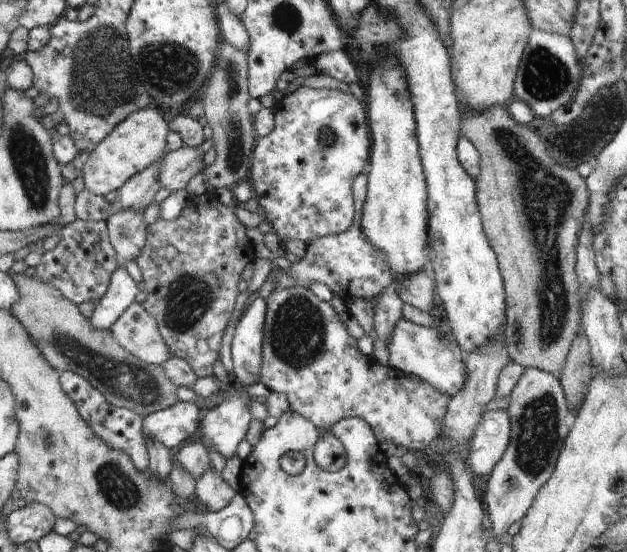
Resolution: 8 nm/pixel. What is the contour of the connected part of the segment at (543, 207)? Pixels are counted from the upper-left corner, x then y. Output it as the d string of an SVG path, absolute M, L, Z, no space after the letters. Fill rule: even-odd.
M492 106L485 110L465 110L461 109L461 133L472 145L476 146L480 156L480 173L475 179L476 197L481 215L483 230L488 243L492 246L496 254L499 270L503 277L506 300L507 322L503 331L506 349L511 361L522 365L524 368L538 368L554 375L560 379L563 372L564 362L567 360L572 342L577 336L579 326L581 325L581 291L577 278L575 265L577 262L576 248L579 242L578 233L583 222L583 217L589 205L589 193L587 192L587 183L585 179L578 174L576 169L566 169L550 157L546 147L542 145L542 139L534 133L535 128L527 125L520 125L510 117L507 106Z

